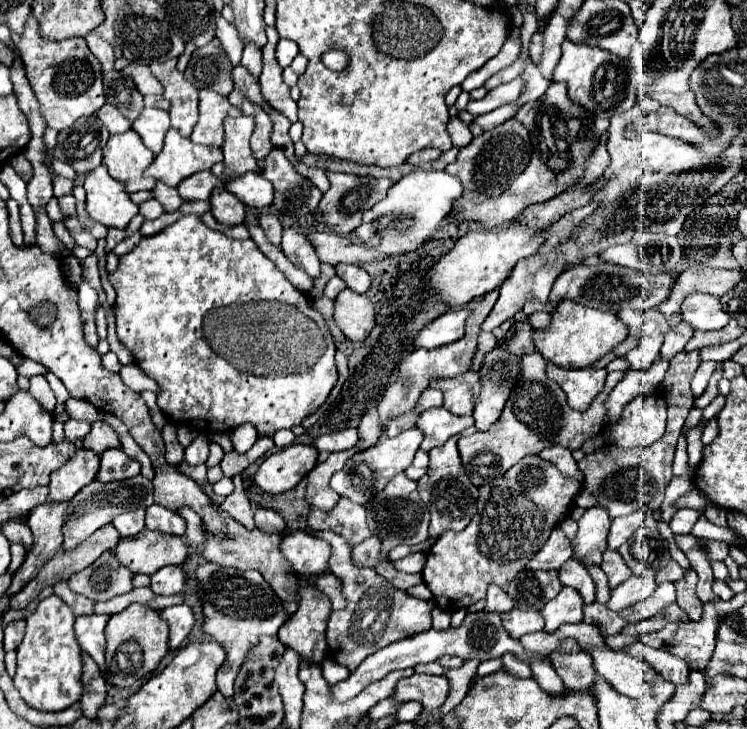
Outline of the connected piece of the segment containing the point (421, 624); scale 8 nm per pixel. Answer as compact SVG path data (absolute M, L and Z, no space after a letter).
M311 528L307 532L317 534L319 538L329 542L331 546L329 570L343 580L343 594L347 598L347 606L339 612L331 612L327 624L327 644L331 656L339 664L347 666L349 670L355 670L369 654L375 654L377 650L397 640L403 640L407 636L431 628L431 610L435 608L433 600L411 598L411 594L391 586L371 566L355 566L355 562L351 562L351 548L343 536L327 530L315 532Z

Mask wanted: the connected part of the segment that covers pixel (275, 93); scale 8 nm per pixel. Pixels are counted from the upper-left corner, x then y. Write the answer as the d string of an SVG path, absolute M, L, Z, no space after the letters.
M275 26L267 28L267 44L263 48L263 72L259 78L263 98L281 114L285 114L291 122L297 122L297 102L289 94L289 86L283 84L281 66L275 60L275 46L279 42L279 34Z

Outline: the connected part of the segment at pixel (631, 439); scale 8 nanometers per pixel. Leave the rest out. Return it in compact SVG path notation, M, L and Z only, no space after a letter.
M639 396L629 402L615 426L607 430L605 444L619 448L649 446L665 432L667 402L659 396Z

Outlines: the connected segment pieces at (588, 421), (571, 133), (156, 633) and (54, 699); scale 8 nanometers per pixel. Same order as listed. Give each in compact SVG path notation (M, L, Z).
M535 352L521 358L521 374L507 398L507 404L499 416L499 420L487 432L473 432L459 438L459 452L463 466L475 486L483 486L501 478L513 464L529 454L539 454L543 448L549 446L563 446L569 450L579 450L583 440L591 438L599 426L605 422L603 402L607 394L599 394L595 402L585 412L575 412L567 406L565 392L557 386L557 382L547 378L545 372L545 358Z
M553 82L543 94L543 98L535 102L527 102L517 112L515 118L523 122L523 126L531 134L533 156L527 170L511 184L511 188L507 188L497 198L487 196L475 204L475 200L461 196L449 214L453 222L469 220L469 222L479 222L485 228L499 228L515 220L527 206L555 198L555 194L561 194L561 190L567 190L571 184L575 184L583 176L587 156L597 146L601 134L607 132L609 128L607 118L599 118L597 114L591 114L589 110L583 110L583 106L569 100L565 82L563 84Z
M131 604L123 612L109 618L105 628L105 662L107 670L103 670L103 676L107 682L111 682L115 688L129 688L137 680L149 676L161 662L161 658L169 652L169 630L159 612L141 606Z
M59 596L39 602L35 614L27 618L27 634L17 648L17 672L13 684L27 706L45 712L59 712L79 702L81 686L81 648L73 634L75 614Z

